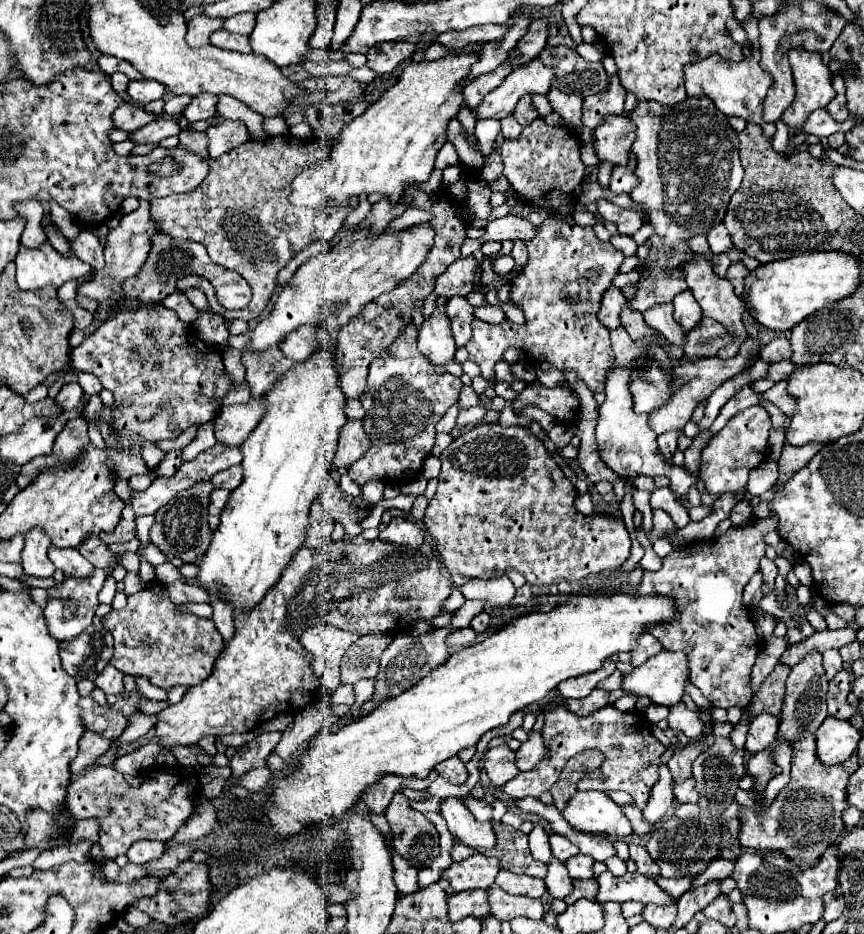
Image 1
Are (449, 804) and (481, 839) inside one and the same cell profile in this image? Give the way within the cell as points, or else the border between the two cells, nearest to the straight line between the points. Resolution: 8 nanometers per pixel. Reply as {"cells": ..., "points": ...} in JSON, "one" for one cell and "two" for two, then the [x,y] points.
{"cells":"one","points":[[463,823]]}

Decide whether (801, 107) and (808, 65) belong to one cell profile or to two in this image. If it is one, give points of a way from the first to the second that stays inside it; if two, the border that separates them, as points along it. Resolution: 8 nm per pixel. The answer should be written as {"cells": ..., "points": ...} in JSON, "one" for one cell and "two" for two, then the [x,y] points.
{"cells":"one","points":[[799,106]]}

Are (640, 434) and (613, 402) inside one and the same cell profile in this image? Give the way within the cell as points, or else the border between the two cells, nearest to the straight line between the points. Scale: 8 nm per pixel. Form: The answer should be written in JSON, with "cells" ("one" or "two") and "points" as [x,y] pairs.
{"cells":"one","points":[[624,421]]}

